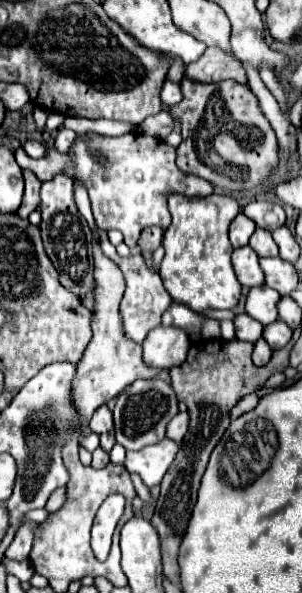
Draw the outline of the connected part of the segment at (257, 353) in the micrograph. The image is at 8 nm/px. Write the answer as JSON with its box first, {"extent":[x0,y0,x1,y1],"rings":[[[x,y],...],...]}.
{"extent":[253,338,273,366],"rings":[[[261,338],[259,342],[255,342],[255,350],[253,350],[253,362],[257,364],[257,366],[265,366],[269,360],[271,360],[271,354],[273,354],[273,350],[269,348],[269,344]]]}

